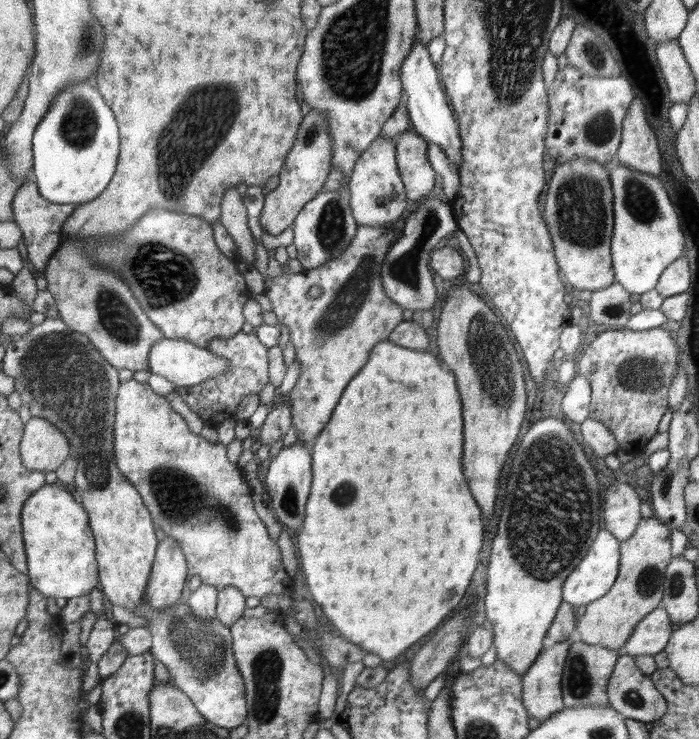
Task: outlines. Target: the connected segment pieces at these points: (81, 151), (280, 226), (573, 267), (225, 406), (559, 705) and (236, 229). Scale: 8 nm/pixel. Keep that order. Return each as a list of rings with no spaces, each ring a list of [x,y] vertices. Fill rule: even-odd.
[[[78,81],[56,96],[50,112],[38,124],[33,134],[34,181],[39,193],[54,204],[80,205],[94,200],[114,176],[119,156],[119,129],[112,110],[102,100],[100,92],[88,82]]]
[[[318,109],[310,110],[302,118],[302,123],[296,133],[297,139],[279,172],[279,186],[265,196],[260,225],[268,234],[278,236],[287,228],[293,227],[294,220],[302,207],[322,190],[332,162],[332,141],[329,128],[328,117]]]
[[[580,157],[556,167],[548,182],[542,216],[552,236],[559,272],[576,292],[602,290],[615,282],[611,259],[612,212],[613,192],[604,164]]]
[[[237,332],[227,339],[212,339],[207,349],[218,357],[230,361],[229,371],[191,387],[175,387],[175,391],[185,400],[190,410],[196,412],[202,420],[222,422],[233,418],[238,404],[249,394],[260,394],[269,382],[268,347],[264,346],[254,332]]]
[[[572,641],[554,643],[547,650],[542,649],[524,676],[521,676],[522,704],[529,718],[537,718],[543,723],[556,712],[564,710],[562,671]]]
[[[236,187],[229,188],[221,202],[220,224],[229,232],[237,246],[238,258],[253,264],[255,242],[248,227],[248,214],[243,203],[243,198]]]

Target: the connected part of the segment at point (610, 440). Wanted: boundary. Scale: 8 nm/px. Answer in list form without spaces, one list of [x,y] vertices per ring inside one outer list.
[[[588,417],[575,428],[576,434],[585,447],[592,449],[596,456],[616,453],[619,446],[615,436],[601,423]]]

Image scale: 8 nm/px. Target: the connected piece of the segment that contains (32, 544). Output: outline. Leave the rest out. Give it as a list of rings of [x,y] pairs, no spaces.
[[[44,483],[24,502],[21,525],[27,554],[27,576],[37,592],[46,599],[70,600],[89,596],[94,587],[99,586],[95,538],[89,516],[71,488]]]

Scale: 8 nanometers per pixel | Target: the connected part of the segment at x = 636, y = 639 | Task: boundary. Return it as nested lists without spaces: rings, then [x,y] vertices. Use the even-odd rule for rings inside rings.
[[[657,607],[636,624],[622,651],[633,657],[643,654],[654,657],[666,648],[674,629],[669,614]]]

